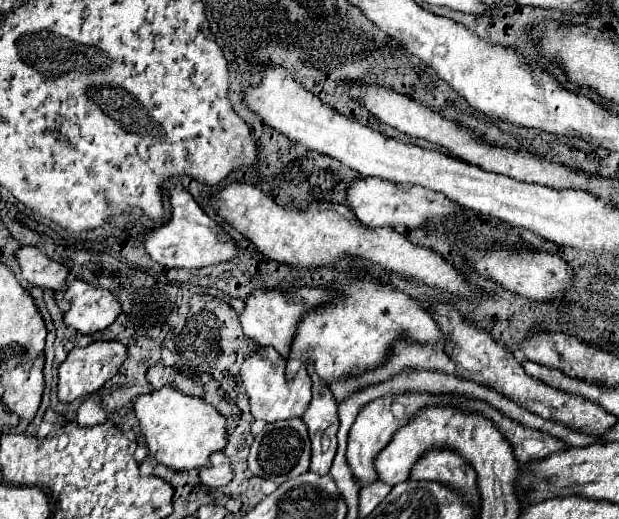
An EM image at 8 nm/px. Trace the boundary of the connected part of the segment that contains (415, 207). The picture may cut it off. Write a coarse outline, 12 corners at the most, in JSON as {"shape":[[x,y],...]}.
{"shape":[[355,179],[345,199],[367,227],[445,223],[457,205],[431,189]]}

